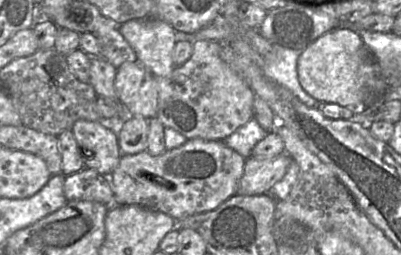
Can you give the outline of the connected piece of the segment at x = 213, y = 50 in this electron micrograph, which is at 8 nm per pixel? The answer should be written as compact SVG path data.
M193 41L191 57L165 77L155 76L158 91L157 117L187 139L221 140L254 117L255 94L243 77L221 58L222 43Z

